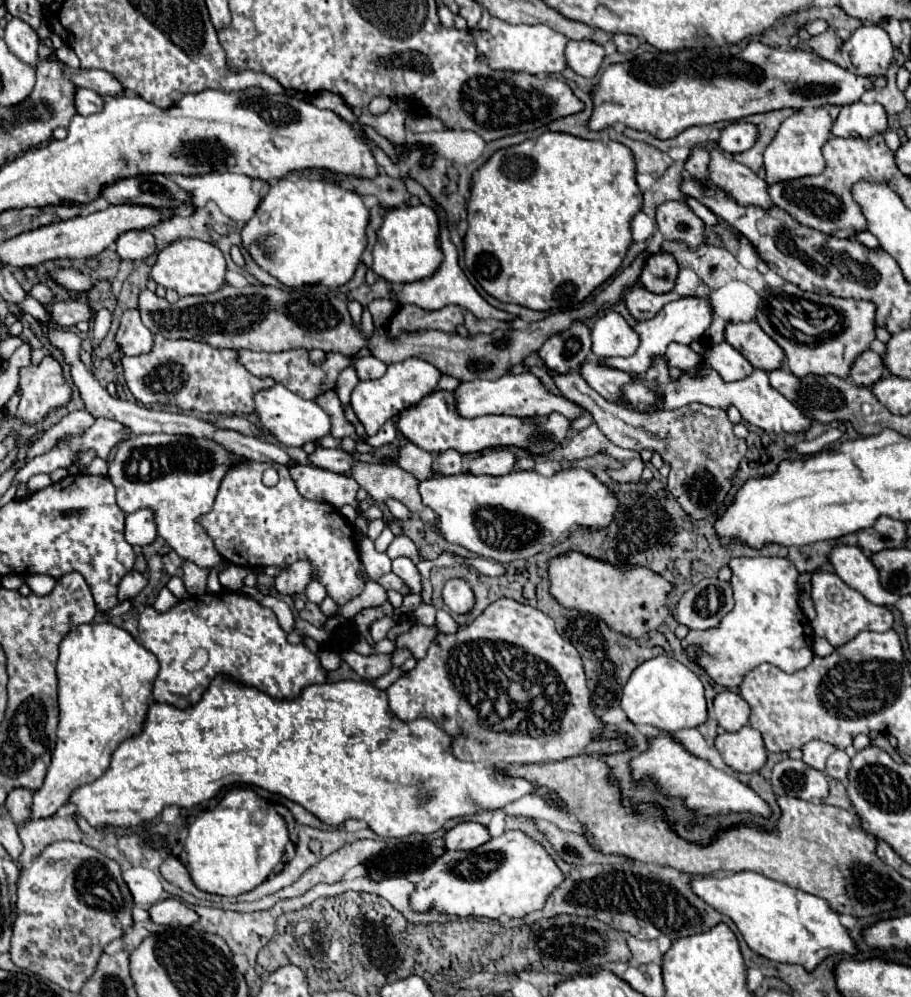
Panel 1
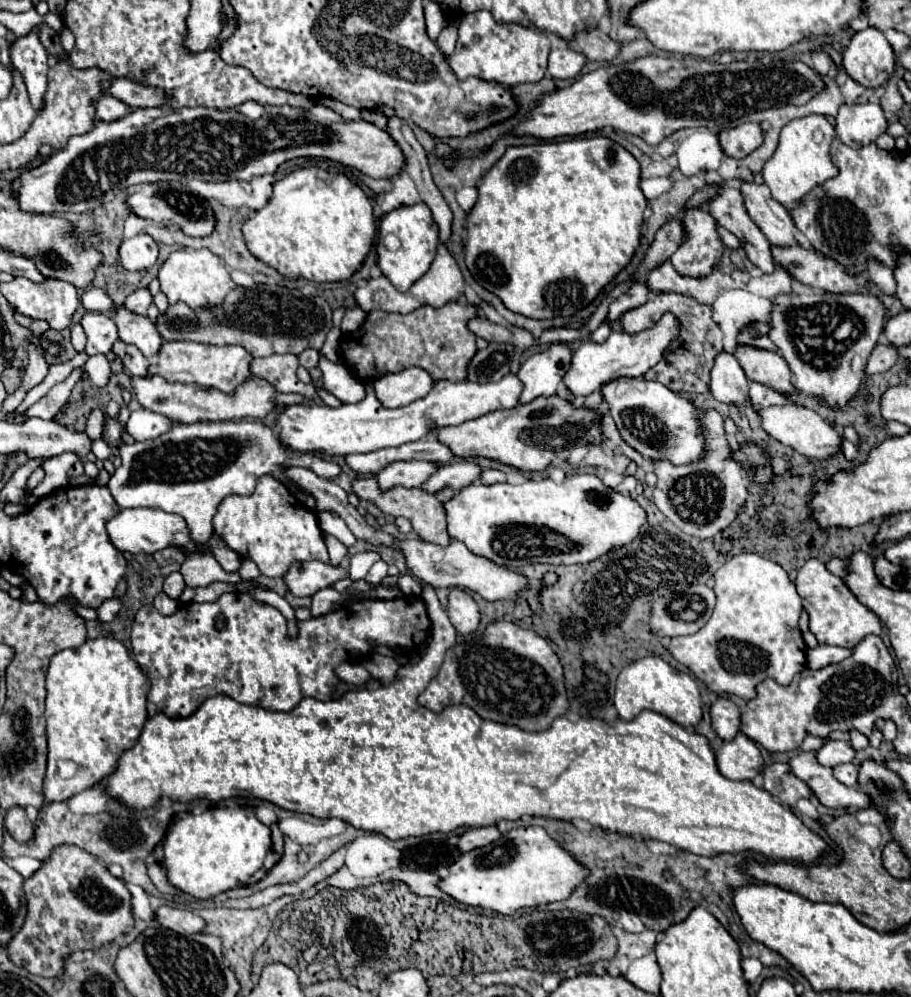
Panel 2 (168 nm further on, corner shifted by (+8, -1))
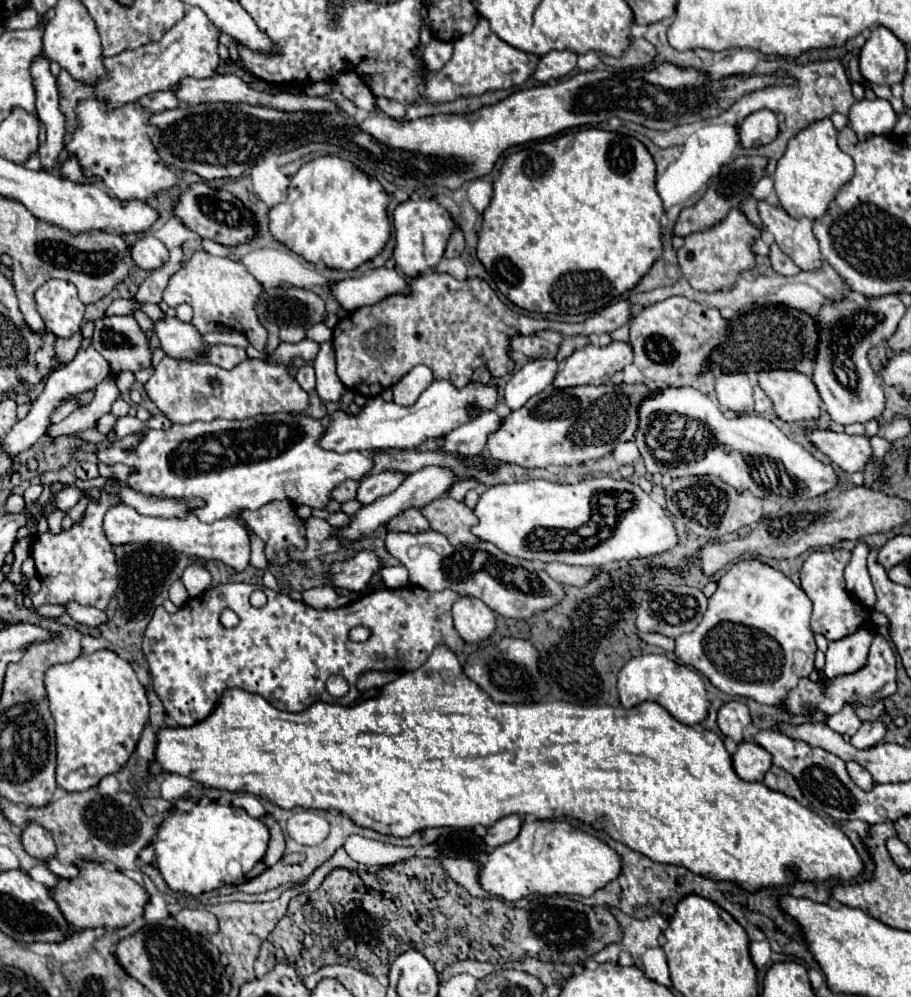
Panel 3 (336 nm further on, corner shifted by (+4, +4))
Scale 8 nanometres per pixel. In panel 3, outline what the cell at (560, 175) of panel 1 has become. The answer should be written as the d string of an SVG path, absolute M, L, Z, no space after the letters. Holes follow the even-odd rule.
M586 128L578 132L570 132L564 136L558 136L554 140L536 142L528 148L522 148L514 154L510 154L500 170L500 178L494 182L494 196L490 200L490 206L484 210L484 226L478 238L478 258L496 282L498 290L516 306L534 312L534 314L588 314L596 312L610 302L614 302L624 292L632 290L644 274L654 266L654 262L662 256L662 234L660 234L660 218L664 214L662 200L656 192L656 164L646 150L646 146L626 134L618 132L606 132L598 128Z

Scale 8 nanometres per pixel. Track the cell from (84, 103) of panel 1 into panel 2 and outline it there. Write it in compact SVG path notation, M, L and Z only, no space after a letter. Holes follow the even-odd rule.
M110 95L96 97L92 101L92 105L94 105L94 111L96 111L96 119L102 119L102 121L114 121L114 119L120 119L122 115L128 115L132 111L126 103L118 101Z

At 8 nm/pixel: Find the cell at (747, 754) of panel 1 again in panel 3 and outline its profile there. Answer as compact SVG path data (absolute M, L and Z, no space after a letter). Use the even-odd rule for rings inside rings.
M742 742L732 760L736 774L746 782L762 782L772 766L770 754L762 746L754 746L754 742Z

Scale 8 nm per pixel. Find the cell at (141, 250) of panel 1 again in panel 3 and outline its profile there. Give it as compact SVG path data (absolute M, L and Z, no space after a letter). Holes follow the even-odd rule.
M142 236L132 244L132 260L142 270L158 270L168 262L168 248L154 236Z

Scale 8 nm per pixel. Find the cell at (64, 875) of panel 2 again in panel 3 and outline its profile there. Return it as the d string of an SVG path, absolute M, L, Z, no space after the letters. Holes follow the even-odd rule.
M88 862L80 868L80 876L72 880L60 880L54 890L50 890L54 900L58 902L66 920L74 926L74 930L112 926L122 928L134 922L144 914L144 906L148 902L148 894L134 880L124 876L118 870L106 870L100 864Z

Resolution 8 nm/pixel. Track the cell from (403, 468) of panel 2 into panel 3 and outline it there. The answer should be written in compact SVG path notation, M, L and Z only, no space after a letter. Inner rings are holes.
M382 472L382 474L376 474L376 476L370 474L370 476L360 480L356 500L360 504L370 504L376 498L394 492L404 478L406 478L404 474L394 474L394 472Z

